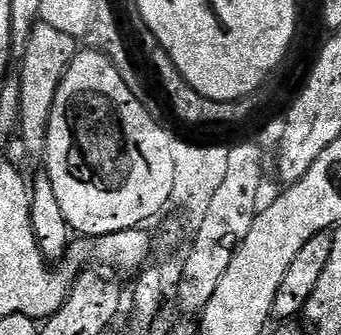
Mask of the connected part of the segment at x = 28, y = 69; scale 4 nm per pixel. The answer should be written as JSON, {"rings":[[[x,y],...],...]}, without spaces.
{"rings":[[[42,22],[33,26],[33,34],[29,34],[29,42],[25,46],[25,54],[21,58],[23,64],[17,73],[21,90],[21,106],[19,107],[18,135],[23,135],[23,144],[31,152],[42,153],[47,146],[49,118],[53,114],[53,102],[57,98],[57,90],[61,86],[63,76],[71,65],[71,59],[77,54],[77,40],[69,34],[57,30]]]}

